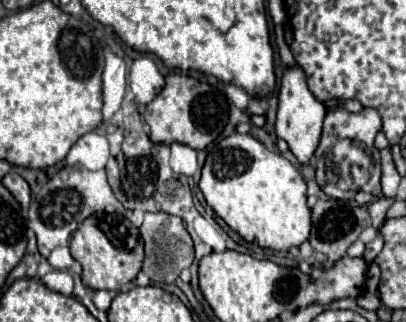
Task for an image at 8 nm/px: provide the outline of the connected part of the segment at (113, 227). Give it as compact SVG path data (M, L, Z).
M121 214L89 216L71 236L71 256L83 266L83 284L93 290L123 290L141 270L143 240L139 230Z

